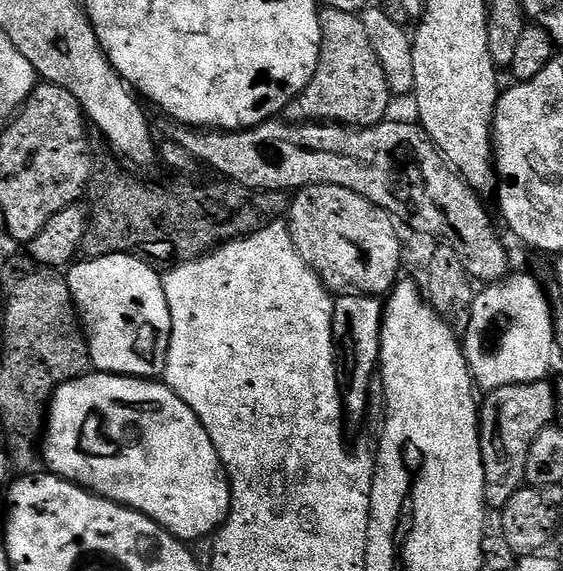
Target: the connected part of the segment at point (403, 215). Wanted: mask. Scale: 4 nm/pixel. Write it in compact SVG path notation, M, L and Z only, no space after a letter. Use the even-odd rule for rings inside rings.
M273 120L263 122L249 130L210 130L197 128L195 126L173 125L170 132L170 138L186 148L190 157L196 164L205 162L212 170L217 170L221 179L229 182L237 182L239 186L245 186L251 190L283 190L285 192L295 192L306 188L307 186L337 186L338 188L346 188L349 195L357 194L366 200L370 200L373 206L382 208L387 214L392 215L393 219L399 220L401 223L408 222L408 226L412 230L417 230L420 234L429 234L432 238L440 238L436 240L447 240L451 245L455 246L456 251L460 253L461 260L464 261L464 267L468 273L468 277L480 284L495 284L509 277L508 270L508 250L500 243L500 238L496 235L496 230L492 227L492 222L488 219L488 214L484 211L485 199L477 194L475 190L469 188L462 180L462 176L456 173L449 166L448 161L442 157L440 149L434 144L434 140L424 130L423 126L412 122L392 122L393 120L385 120L379 122L377 126L365 126L363 128L349 128L341 126L335 122L302 122L294 123L287 120Z

